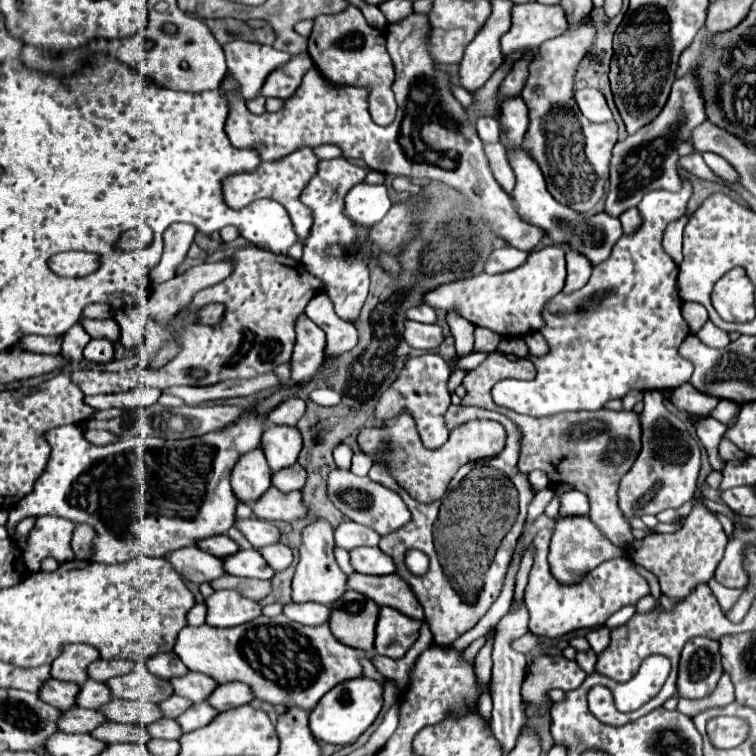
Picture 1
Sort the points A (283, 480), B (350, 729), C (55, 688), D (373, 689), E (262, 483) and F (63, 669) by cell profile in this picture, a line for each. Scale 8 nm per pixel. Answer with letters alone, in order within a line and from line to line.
A
B D
C
E
F

